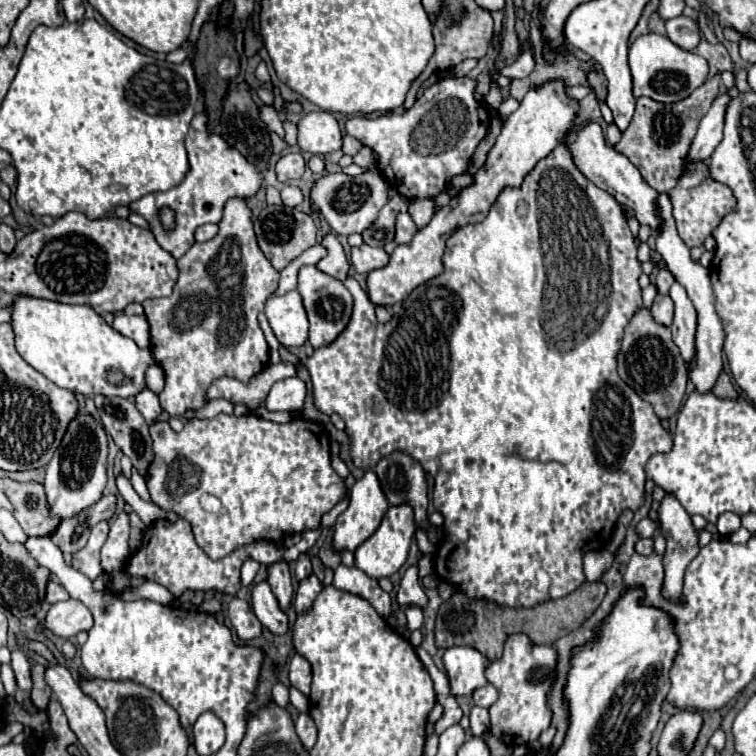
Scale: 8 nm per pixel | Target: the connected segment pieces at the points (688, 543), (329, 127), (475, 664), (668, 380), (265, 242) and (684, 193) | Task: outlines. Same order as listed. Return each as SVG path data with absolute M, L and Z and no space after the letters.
M667 495L661 501L659 507L659 521L661 521L661 533L667 539L667 551L665 551L665 585L663 585L663 595L677 601L681 597L681 587L683 587L683 573L685 567L697 557L697 553L701 551L699 547L699 531L693 527L691 523L691 515L681 507L681 503L677 503L677 499L673 495Z
M327 111L307 113L299 125L299 147L313 155L327 155L331 151L339 151L343 145L343 135L337 119Z
M451 647L443 655L443 665L449 677L449 689L453 697L471 695L475 689L485 687L485 663L487 659L471 647Z
M639 307L625 327L619 351L619 377L637 391L641 399L653 405L659 419L671 419L681 409L687 385L687 371L669 327L657 323L647 307Z
M267 205L255 221L255 233L257 233L261 251L265 253L265 257L271 261L271 265L277 271L285 269L295 257L299 257L305 249L317 243L317 227L311 215L301 213L293 207L285 207L285 205Z
M691 163L683 169L683 175L679 177L677 187L673 187L669 193L673 203L673 217L677 223L679 237L687 247L701 247L705 237L711 235L711 231L719 225L723 215L735 209L735 197L731 189L723 183L717 183L709 177L709 169L705 163Z

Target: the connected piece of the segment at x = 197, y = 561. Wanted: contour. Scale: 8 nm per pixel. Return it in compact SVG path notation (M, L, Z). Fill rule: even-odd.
M345 497L341 503L337 503L331 511L327 511L321 519L321 525L313 531L305 531L301 535L301 541L295 543L293 547L277 547L275 543L270 541L256 541L255 543L245 545L245 547L239 547L237 551L233 551L231 555L227 555L225 559L219 559L219 561L213 561L205 555L205 551L195 543L195 537L191 533L191 527L187 521L183 519L177 519L173 525L159 525L159 527L149 527L145 531L145 539L143 539L143 545L137 553L133 553L125 565L125 575L129 577L143 577L147 581L155 581L163 587L167 587L175 597L181 597L185 591L209 591L209 589L215 589L215 591L221 591L225 595L235 595L239 591L239 569L243 565L247 557L253 557L257 559L259 563L263 565L269 565L269 563L275 563L275 561L295 561L301 553L309 551L315 541L319 539L321 535L321 529L325 527L333 527L333 523L337 521L337 517L347 509L349 505L349 499ZM255 548L262 548L262 555L255 555Z

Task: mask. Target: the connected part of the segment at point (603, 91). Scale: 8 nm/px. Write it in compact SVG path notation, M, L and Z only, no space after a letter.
M589 73L589 83L595 89L597 101L603 103L605 97L607 97L607 79L605 79L605 75L601 75L601 73Z

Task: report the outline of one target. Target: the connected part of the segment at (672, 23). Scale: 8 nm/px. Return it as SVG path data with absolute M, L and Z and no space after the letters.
M679 15L679 17L673 17L665 23L667 27L667 37L679 45L681 49L687 49L687 51L693 51L699 41L701 41L701 33L699 33L699 27L697 23L691 19L691 17L685 17L685 15Z

